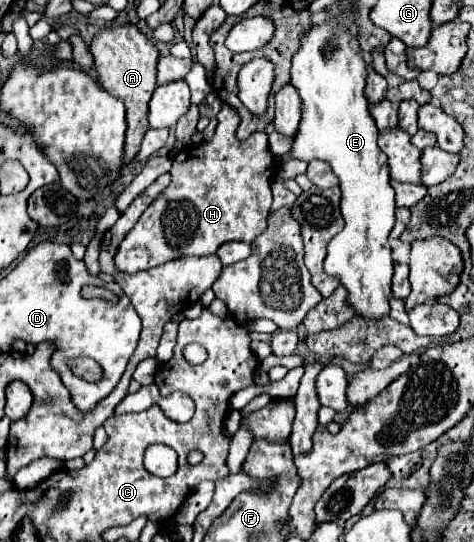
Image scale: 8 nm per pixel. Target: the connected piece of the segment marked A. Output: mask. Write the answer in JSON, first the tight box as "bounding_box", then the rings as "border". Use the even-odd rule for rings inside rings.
{"bounding_box":[90,24,160,160],"border":[[[120,24],[98,32],[90,44],[90,52],[94,56],[94,68],[98,72],[98,82],[102,84],[102,88],[108,94],[124,100],[128,120],[126,156],[130,160],[140,150],[140,142],[144,138],[144,132],[148,130],[146,112],[148,112],[148,100],[156,90],[156,62],[160,56],[158,48],[138,30],[136,24]]]}

